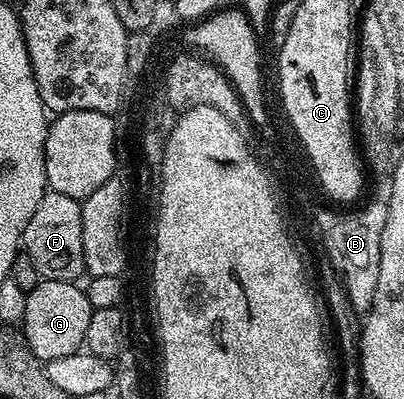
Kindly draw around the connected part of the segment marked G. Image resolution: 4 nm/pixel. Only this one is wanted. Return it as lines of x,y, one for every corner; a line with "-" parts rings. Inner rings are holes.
43,279
27,293
26,311
20,326
25,342
41,363
75,354
83,347
93,309
87,293
78,287
73,282

